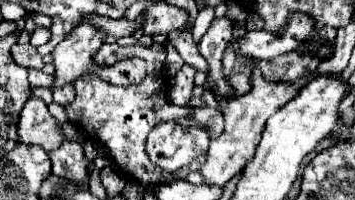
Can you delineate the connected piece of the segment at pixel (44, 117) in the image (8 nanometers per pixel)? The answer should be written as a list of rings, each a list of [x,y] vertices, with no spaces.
[[[33,96],[23,106],[19,118],[19,142],[37,144],[47,152],[57,150],[57,146],[65,142],[61,124],[49,114],[47,104],[41,98]]]

